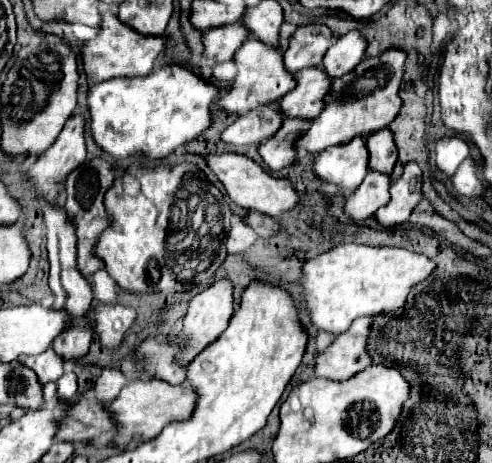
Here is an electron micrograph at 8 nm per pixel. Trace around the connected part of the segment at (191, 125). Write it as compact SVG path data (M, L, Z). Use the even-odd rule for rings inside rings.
M166 65L146 77L110 79L90 87L90 129L112 163L130 155L162 159L212 125L212 103L216 103L218 93L220 87L182 65Z

